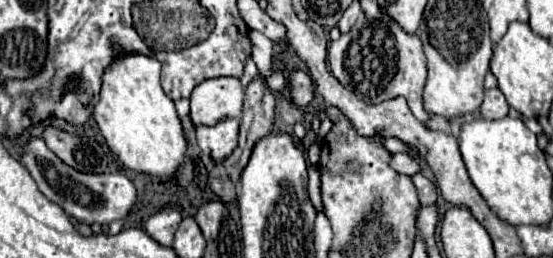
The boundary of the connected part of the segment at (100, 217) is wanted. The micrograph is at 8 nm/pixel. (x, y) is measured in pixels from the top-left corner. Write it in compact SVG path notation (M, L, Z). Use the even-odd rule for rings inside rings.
M35 138L27 144L27 150L23 154L23 166L29 170L33 180L37 182L37 188L49 198L53 204L61 206L71 218L83 222L83 224L101 224L107 226L113 220L123 220L129 216L135 200L137 190L133 182L117 172L117 174L83 174L61 162L41 138Z

